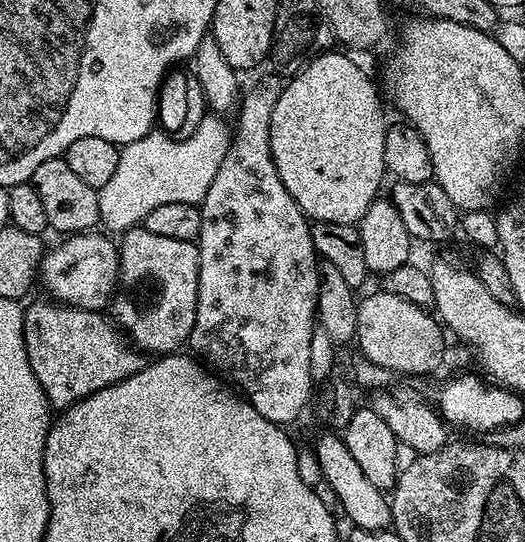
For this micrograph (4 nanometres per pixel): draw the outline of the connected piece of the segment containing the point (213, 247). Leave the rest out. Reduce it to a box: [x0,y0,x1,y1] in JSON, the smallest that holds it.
[188,72,320,427]

